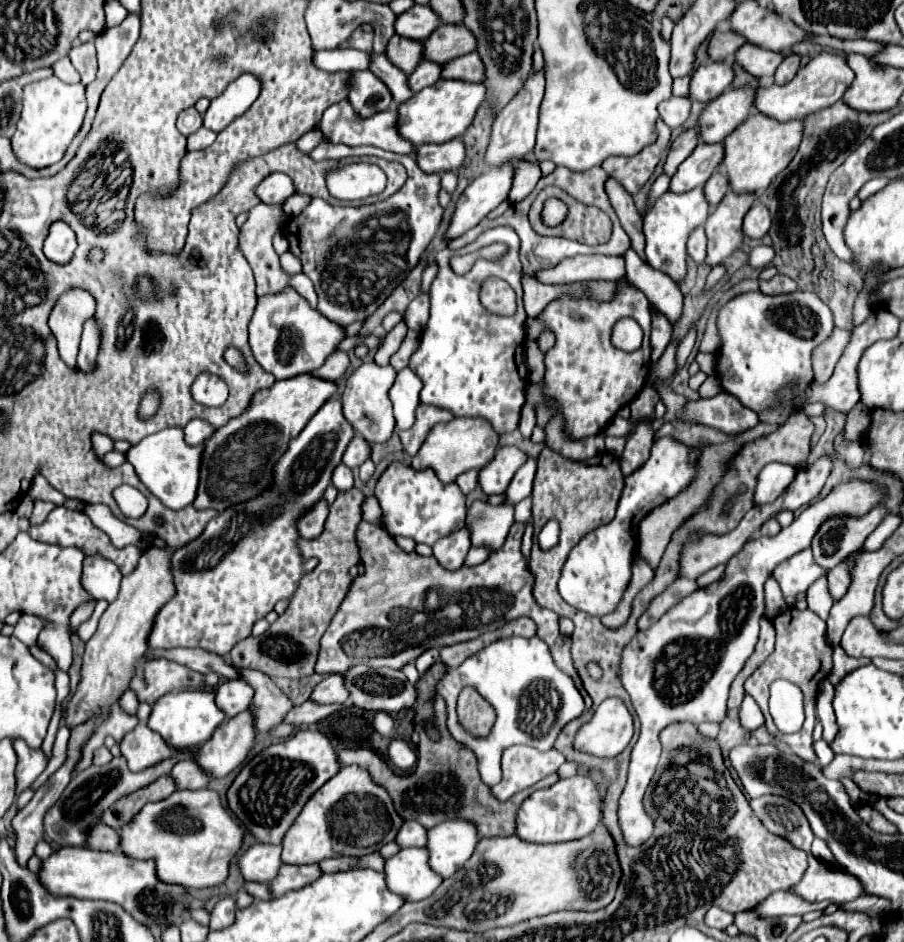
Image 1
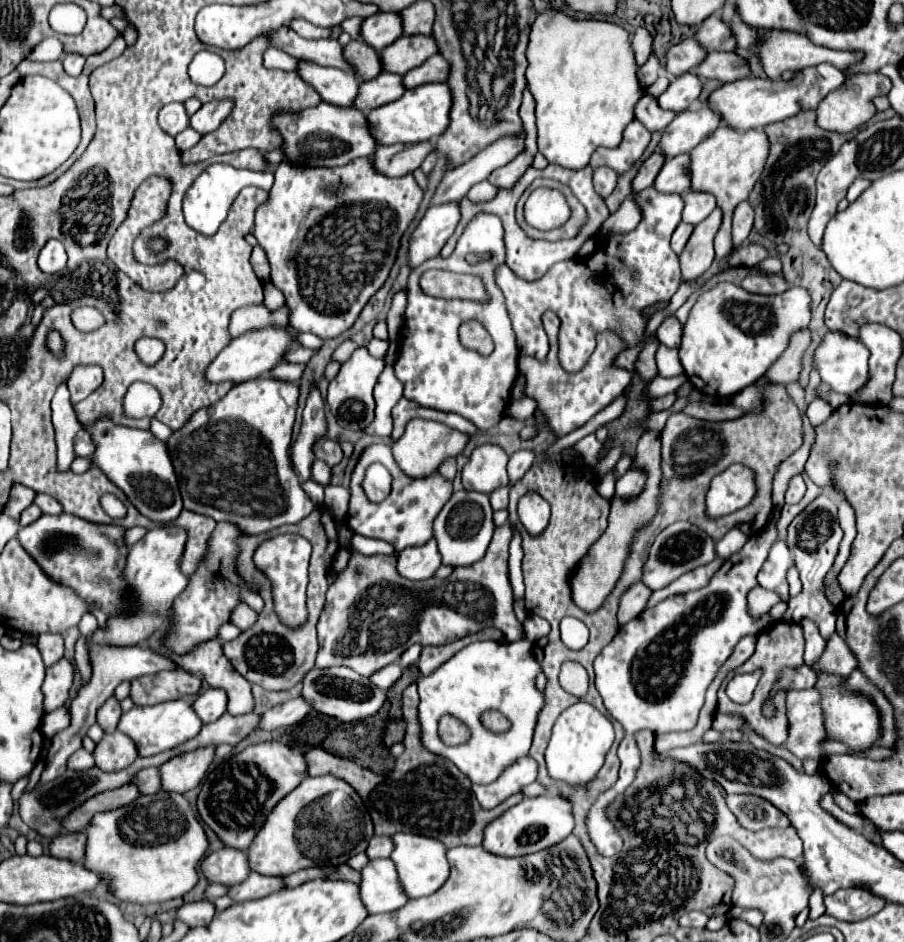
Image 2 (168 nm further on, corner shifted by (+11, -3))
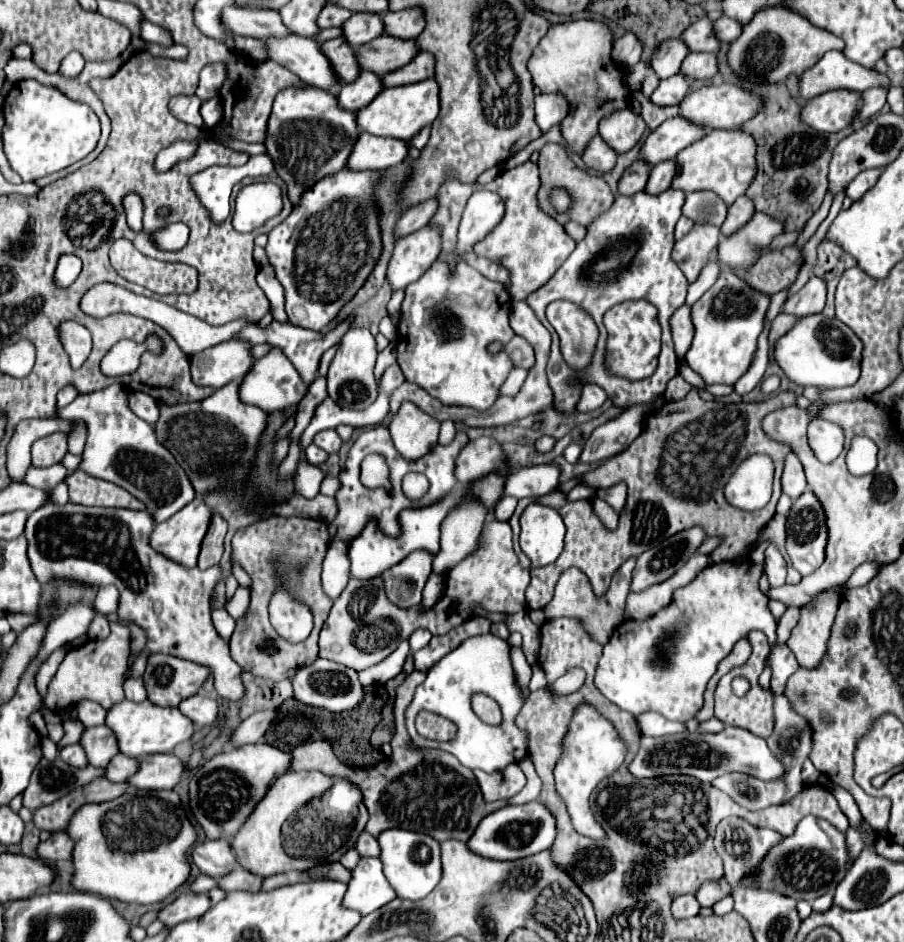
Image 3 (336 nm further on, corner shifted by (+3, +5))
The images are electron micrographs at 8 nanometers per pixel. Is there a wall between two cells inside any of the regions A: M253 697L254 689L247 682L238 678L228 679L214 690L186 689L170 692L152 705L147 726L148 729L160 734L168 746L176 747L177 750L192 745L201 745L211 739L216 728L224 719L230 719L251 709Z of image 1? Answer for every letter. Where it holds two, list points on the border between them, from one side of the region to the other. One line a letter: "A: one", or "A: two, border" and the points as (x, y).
A: two, border (214, 690), (214, 703), (225, 718)

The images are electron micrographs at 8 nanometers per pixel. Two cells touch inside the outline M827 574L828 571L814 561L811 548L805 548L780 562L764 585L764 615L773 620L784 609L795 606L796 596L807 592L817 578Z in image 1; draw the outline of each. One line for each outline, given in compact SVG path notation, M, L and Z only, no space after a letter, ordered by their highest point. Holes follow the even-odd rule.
M805 548L784 562L780 562L772 571L772 577L778 582L784 601L790 607L795 606L798 594L807 592L808 587L817 578L825 577L827 574L828 571L814 561L811 548Z
M774 577L768 578L765 582L764 602L764 615L772 620L778 616L778 614L782 613L784 609L789 607L786 605L786 601L784 601L783 594L781 593L781 588Z

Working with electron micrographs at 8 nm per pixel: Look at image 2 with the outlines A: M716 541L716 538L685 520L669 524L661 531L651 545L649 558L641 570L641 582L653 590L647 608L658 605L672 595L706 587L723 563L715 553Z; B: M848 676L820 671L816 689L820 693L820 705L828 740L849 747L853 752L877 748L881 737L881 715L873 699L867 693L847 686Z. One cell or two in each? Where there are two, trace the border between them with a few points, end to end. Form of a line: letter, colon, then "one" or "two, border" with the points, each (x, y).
A: two, border (716, 556), (710, 561), (681, 574), (665, 586), (653, 590)
B: one

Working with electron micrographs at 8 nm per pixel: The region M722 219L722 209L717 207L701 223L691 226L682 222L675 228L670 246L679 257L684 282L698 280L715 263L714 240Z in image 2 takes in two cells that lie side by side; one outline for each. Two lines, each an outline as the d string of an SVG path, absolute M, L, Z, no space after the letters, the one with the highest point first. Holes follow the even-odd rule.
M717 207L704 221L694 225L685 249L678 255L684 282L698 280L715 263L714 240L722 219L722 209Z
M684 222L679 223L675 228L672 238L670 240L671 250L675 252L675 254L681 255L683 249L685 249L685 245L687 245L687 241L689 241L689 237L691 237L694 226L690 224L685 224Z

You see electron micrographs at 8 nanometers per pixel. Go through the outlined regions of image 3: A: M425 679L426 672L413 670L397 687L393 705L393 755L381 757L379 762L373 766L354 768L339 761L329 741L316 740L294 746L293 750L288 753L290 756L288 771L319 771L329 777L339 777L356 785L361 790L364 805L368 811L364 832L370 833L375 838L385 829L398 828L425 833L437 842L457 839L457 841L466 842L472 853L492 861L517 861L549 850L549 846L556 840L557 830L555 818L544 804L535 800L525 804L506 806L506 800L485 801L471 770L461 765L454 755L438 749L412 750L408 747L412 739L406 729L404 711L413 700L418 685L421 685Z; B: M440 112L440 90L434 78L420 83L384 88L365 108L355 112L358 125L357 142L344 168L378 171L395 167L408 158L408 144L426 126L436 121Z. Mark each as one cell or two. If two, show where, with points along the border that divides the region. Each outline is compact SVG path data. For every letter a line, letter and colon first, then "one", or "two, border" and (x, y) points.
A: two, border (506, 806), (489, 812), (476, 825), (466, 841)
B: two, border (360, 131), (365, 130), (376, 136), (400, 138), (408, 143)

